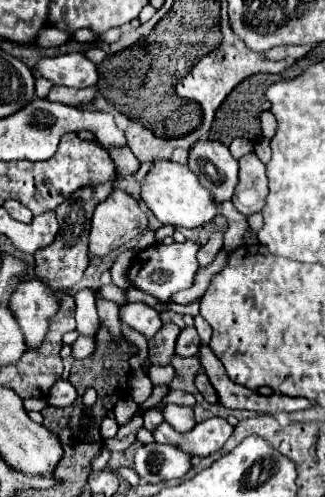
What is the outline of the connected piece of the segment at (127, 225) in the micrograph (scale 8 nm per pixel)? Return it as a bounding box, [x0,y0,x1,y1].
[89,192,147,256]

